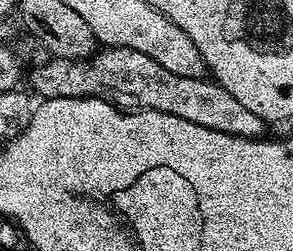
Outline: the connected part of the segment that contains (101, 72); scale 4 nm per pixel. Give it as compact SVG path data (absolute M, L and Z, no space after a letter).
M106 47L99 50L91 59L56 59L43 67L35 67L29 72L29 90L35 96L47 99L105 99L119 109L137 109L140 111L159 111L184 117L192 125L204 125L204 129L216 129L245 139L256 139L267 134L267 120L256 117L228 89L219 83L203 77L176 77L168 73L164 65L156 65L152 57L136 53L136 49Z

